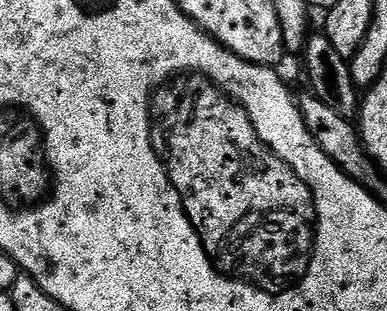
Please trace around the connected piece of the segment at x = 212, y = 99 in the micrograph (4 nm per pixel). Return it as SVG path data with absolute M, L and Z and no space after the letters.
M191 74L180 79L176 84L179 84L176 88L164 86L154 93L151 141L155 147L155 153L159 155L159 159L167 168L168 178L171 179L173 186L179 192L179 197L183 200L183 209L191 219L191 225L195 228L195 233L199 236L199 241L202 242L207 256L211 259L215 269L222 272L223 275L243 280L246 284L252 284L253 287L261 289L262 292L278 294L287 291L288 288L296 287L299 281L306 276L311 265L311 253L315 251L315 199L312 198L307 183L280 156L273 154L265 142L261 142L255 124L243 109L242 104L232 100L206 76Z

